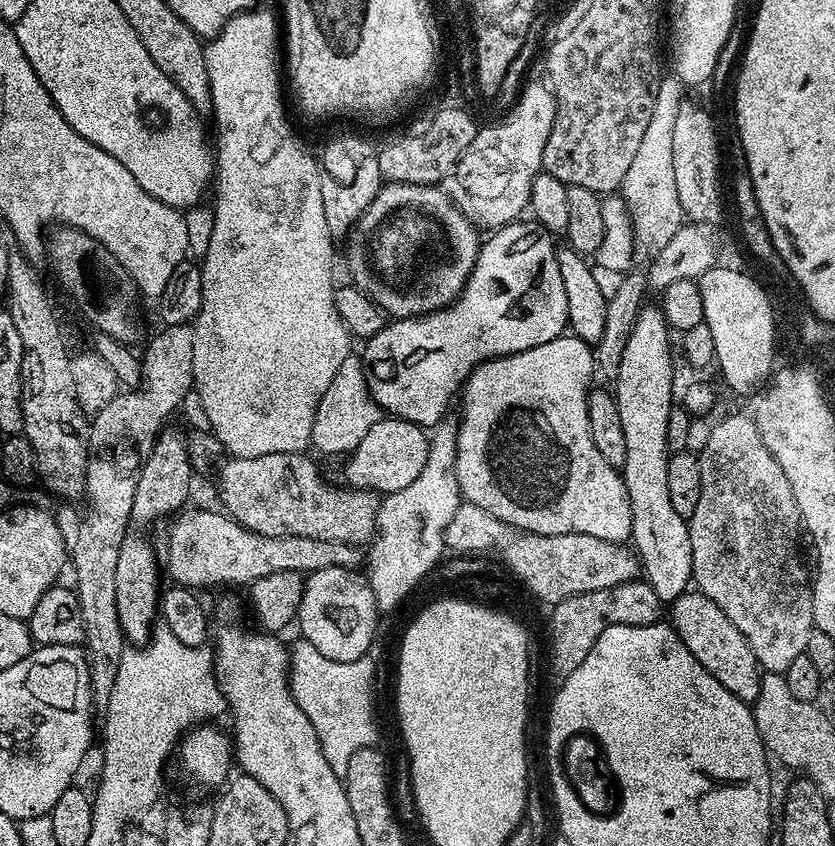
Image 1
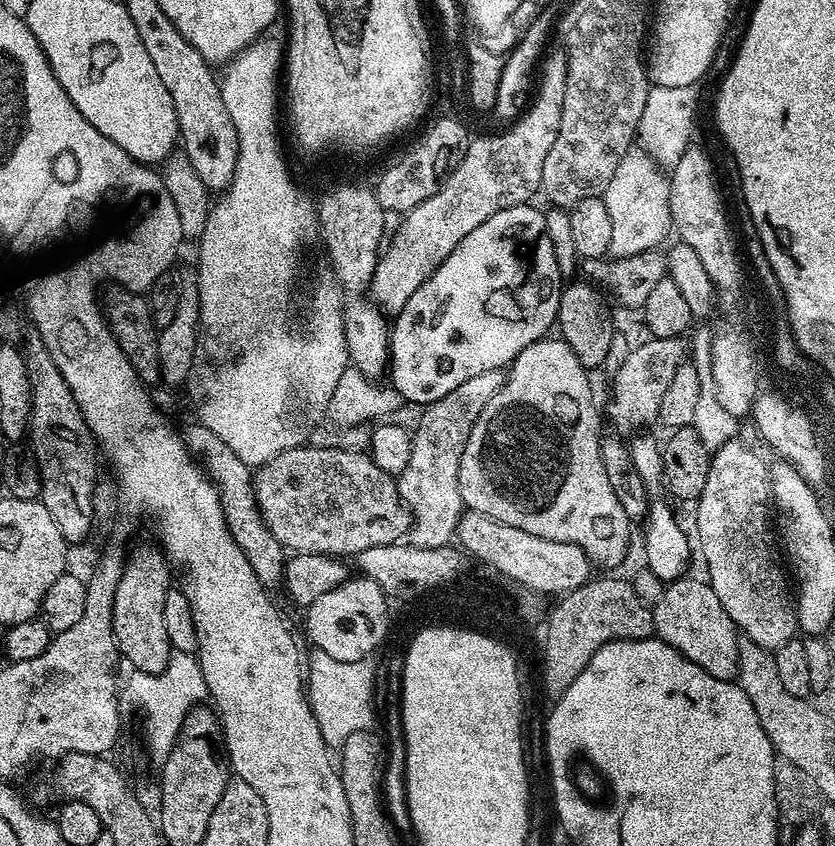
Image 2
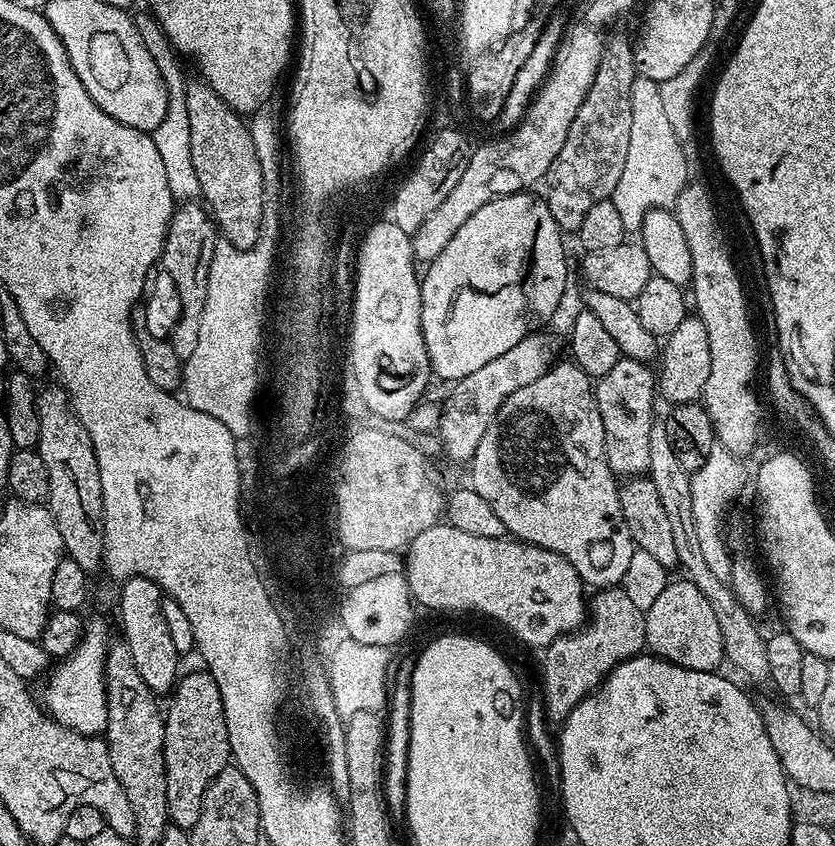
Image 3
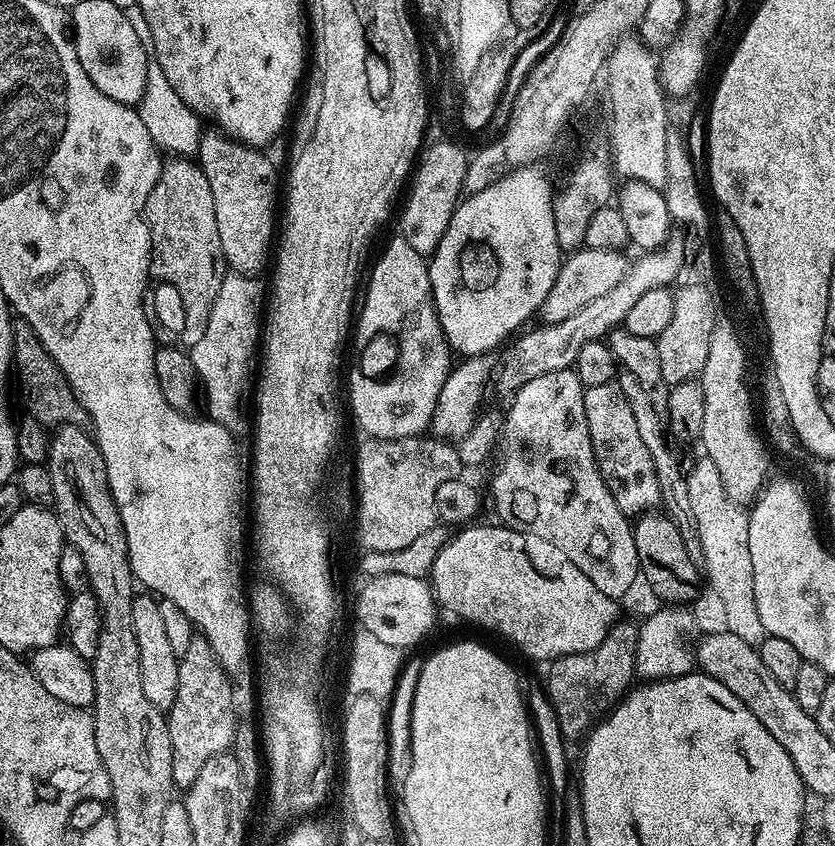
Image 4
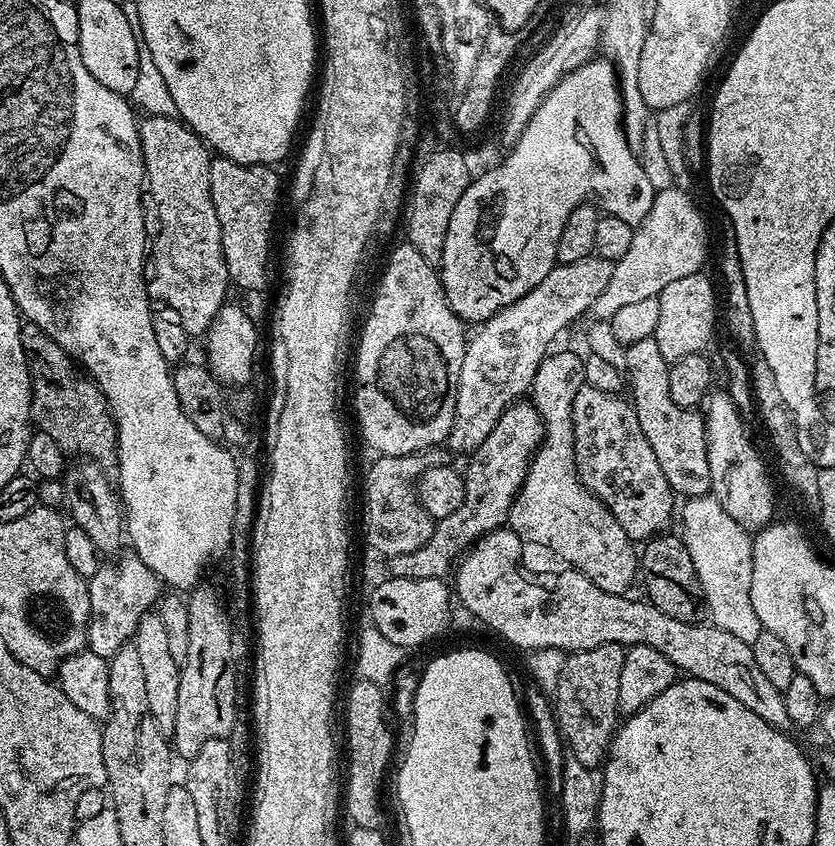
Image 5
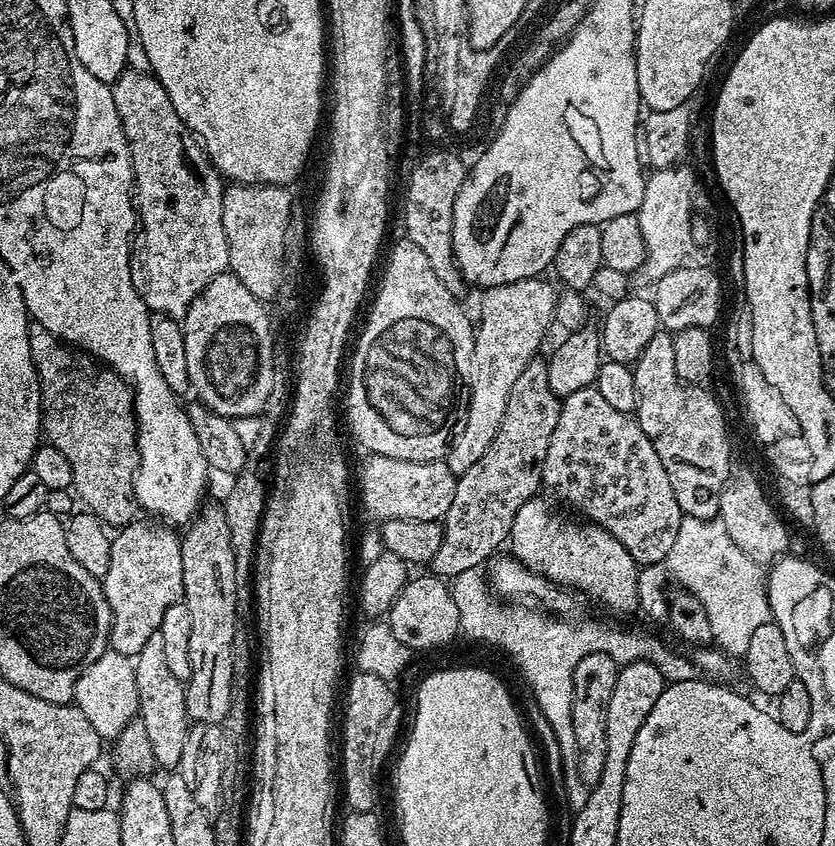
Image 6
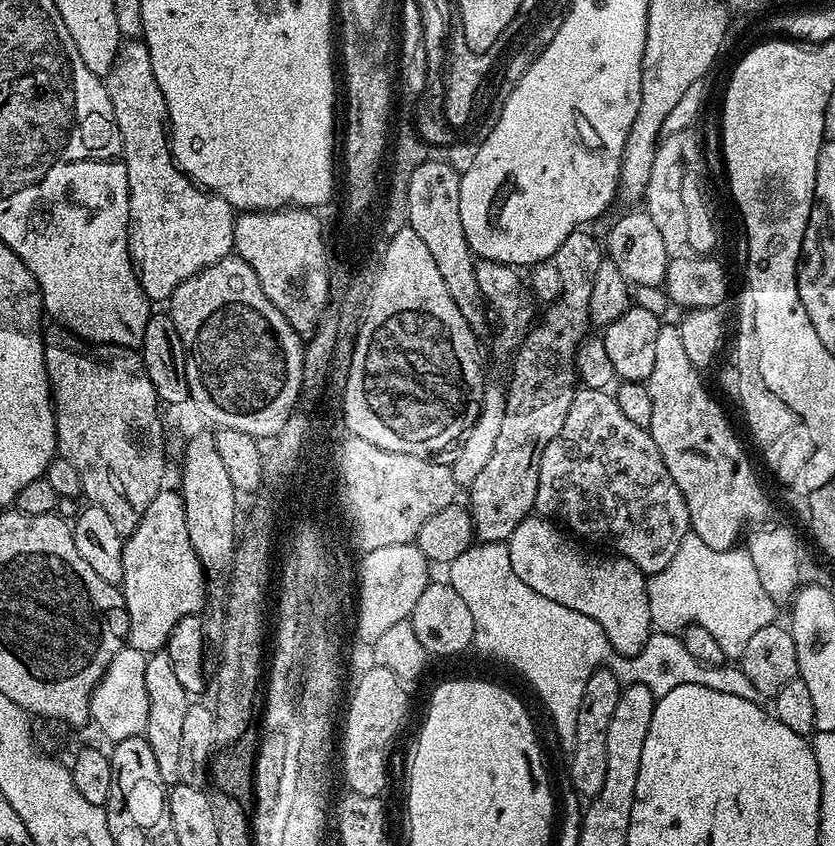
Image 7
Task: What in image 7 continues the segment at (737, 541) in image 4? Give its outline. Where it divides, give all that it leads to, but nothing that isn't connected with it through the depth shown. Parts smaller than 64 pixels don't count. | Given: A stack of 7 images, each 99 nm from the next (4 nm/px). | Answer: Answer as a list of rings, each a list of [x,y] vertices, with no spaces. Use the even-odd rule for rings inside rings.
[[[688,535],[682,546],[670,558],[666,570],[647,577],[650,598],[650,618],[657,632],[683,633],[690,624],[703,626],[718,638],[725,657],[738,658],[750,643],[750,637],[762,626],[770,626],[776,619],[778,605],[762,590],[758,570],[743,547],[716,550],[706,546],[702,538]]]

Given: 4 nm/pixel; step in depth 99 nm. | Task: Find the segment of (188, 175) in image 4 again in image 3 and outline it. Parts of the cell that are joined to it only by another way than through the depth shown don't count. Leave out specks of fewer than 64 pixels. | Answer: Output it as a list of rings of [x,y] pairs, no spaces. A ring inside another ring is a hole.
[[[184,202],[173,211],[159,263],[162,271],[170,274],[170,278],[174,278],[178,286],[180,317],[172,331],[170,343],[181,362],[188,360],[198,346],[198,326],[202,322],[202,310],[206,306],[206,282],[217,243],[218,229],[211,215],[199,203]]]

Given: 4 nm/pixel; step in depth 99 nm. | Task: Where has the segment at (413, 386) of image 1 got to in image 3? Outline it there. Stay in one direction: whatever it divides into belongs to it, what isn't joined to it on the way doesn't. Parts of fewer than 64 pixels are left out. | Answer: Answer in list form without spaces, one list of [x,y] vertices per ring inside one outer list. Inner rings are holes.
[[[527,191],[515,192],[509,196],[497,196],[496,199],[486,202],[466,222],[462,222],[458,234],[446,242],[446,250],[438,254],[428,265],[428,273],[423,273],[420,282],[420,329],[424,339],[424,349],[428,355],[428,367],[431,375],[440,380],[455,382],[466,378],[466,374],[474,374],[474,370],[486,366],[486,362],[491,362],[493,358],[498,358],[506,354],[506,350],[511,350],[513,346],[518,346],[522,338],[539,333],[540,328],[556,311],[560,308],[560,303],[564,300],[564,291],[568,288],[568,260],[564,257],[564,240],[560,227],[552,220],[552,215],[548,207],[544,205],[543,199],[539,195],[528,196]]]

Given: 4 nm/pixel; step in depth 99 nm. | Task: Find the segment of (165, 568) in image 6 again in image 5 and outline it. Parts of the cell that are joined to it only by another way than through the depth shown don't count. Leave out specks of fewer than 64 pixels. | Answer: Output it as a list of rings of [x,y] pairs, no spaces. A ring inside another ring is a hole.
[[[135,554],[121,555],[116,565],[101,563],[94,575],[87,577],[90,614],[88,616],[87,651],[105,658],[111,658],[123,644],[136,635],[138,622],[162,595],[162,581]]]

